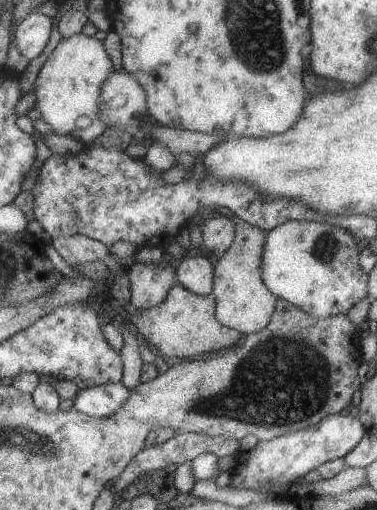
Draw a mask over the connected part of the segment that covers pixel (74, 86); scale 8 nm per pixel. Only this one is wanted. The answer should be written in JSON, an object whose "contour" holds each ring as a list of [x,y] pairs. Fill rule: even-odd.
{"contour":[[[81,33],[62,38],[42,65],[33,90],[36,92],[34,107],[41,113],[57,135],[71,135],[84,145],[93,143],[105,133],[107,121],[103,121],[102,97],[105,81],[115,73],[112,56],[107,55],[104,40]],[[90,117],[89,127],[79,129],[79,119]]]}

